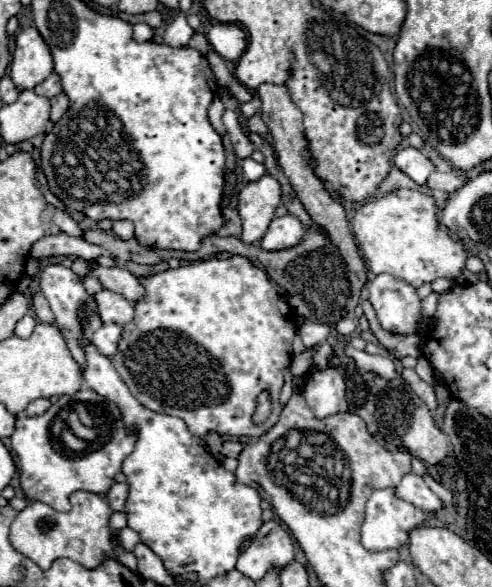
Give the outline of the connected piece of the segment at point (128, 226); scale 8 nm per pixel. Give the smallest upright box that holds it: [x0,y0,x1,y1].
[112,221,134,241]

